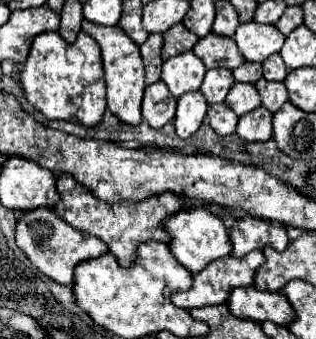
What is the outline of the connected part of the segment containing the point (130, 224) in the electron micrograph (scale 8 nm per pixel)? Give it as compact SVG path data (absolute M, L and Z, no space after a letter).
M61 175L57 179L57 191L61 193L61 203L57 203L55 213L63 217L71 227L101 237L107 243L109 251L119 259L119 265L129 265L137 257L137 247L147 241L163 241L169 243L167 231L159 223L163 223L169 215L175 215L183 209L183 203L173 193L161 193L145 201L123 201L123 203L103 203L89 191L85 191L71 175Z

